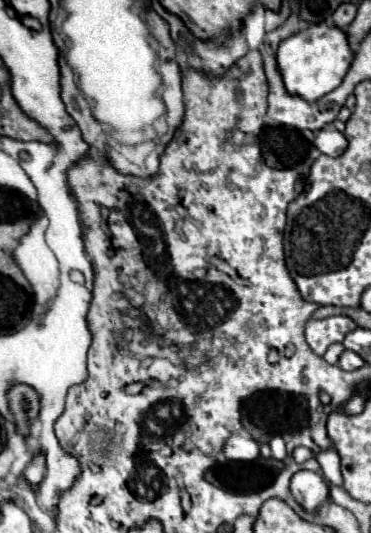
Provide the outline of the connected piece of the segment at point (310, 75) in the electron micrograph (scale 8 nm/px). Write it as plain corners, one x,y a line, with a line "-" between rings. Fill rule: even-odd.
310,25
308,29
284,39
278,47
276,63
284,77
286,89
292,95
300,95
306,101
318,101
322,95
330,93
346,77
354,61
354,51
348,45
348,35
336,25

